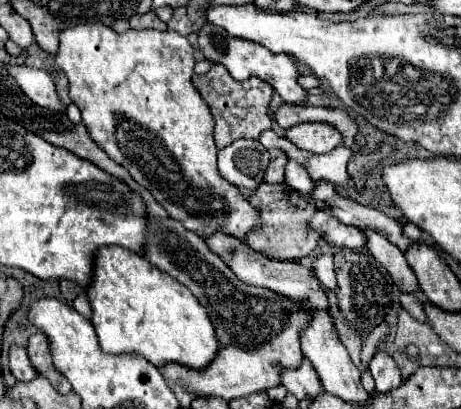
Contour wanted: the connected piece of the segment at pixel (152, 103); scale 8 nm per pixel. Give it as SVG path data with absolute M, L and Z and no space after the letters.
M76 25L60 31L60 47L54 55L54 63L64 71L70 83L70 99L82 111L82 121L90 131L90 137L118 163L124 165L130 175L150 189L154 199L168 211L176 221L182 221L192 233L200 237L212 235L214 231L230 233L246 241L246 233L260 225L256 209L240 193L238 187L224 181L216 167L216 145L214 145L214 121L208 105L204 105L200 93L192 85L194 73L194 49L190 41L184 41L180 33L174 31L152 31L128 29L126 33L116 33L108 25Z

